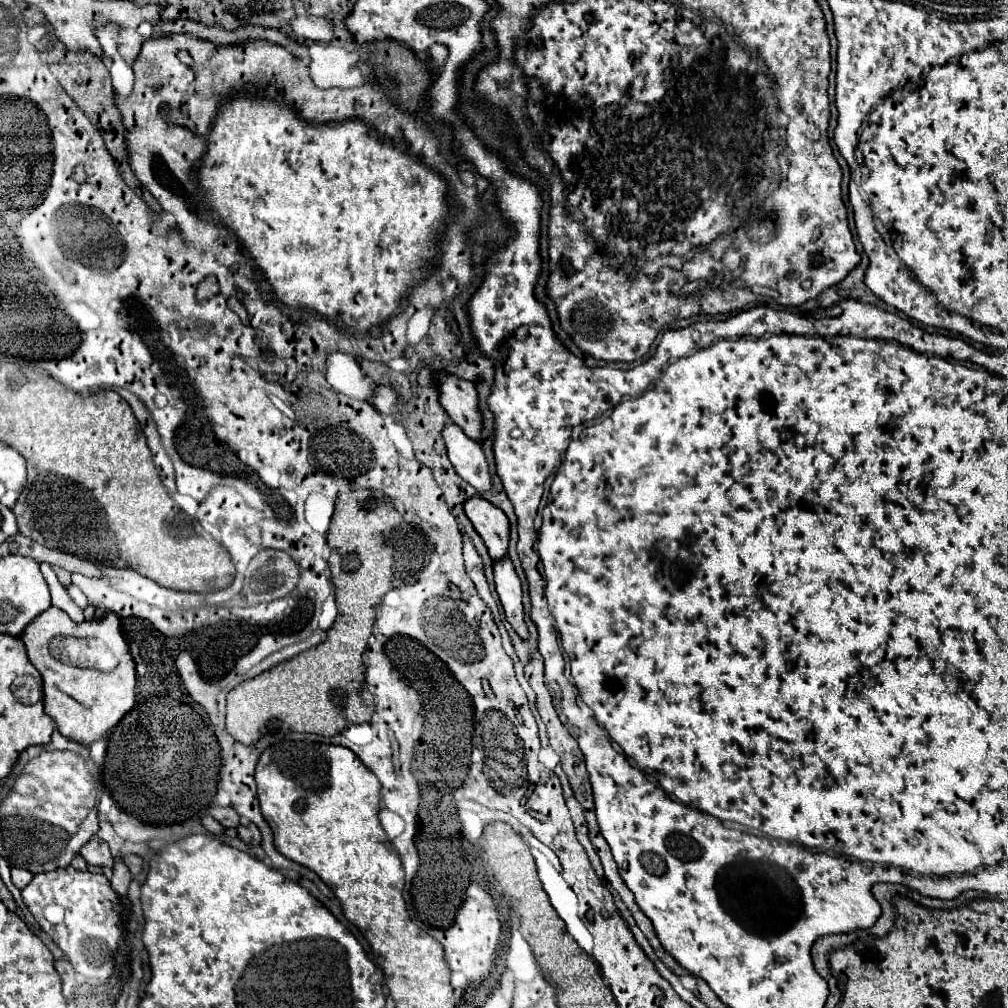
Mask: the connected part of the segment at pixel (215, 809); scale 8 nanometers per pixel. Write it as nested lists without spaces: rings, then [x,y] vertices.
[[[210,806],[208,814],[212,818],[216,818],[224,828],[236,828],[240,824],[240,816],[228,806],[228,808],[220,808],[220,806]]]

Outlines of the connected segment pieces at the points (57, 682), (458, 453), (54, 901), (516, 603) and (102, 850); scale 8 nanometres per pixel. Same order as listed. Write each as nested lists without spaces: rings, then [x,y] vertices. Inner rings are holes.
[[[50,606],[24,628],[22,642],[28,650],[30,662],[42,674],[44,706],[48,710],[48,716],[56,722],[56,728],[68,740],[74,740],[82,746],[90,746],[92,742],[104,738],[112,728],[116,727],[120,718],[136,706],[136,682],[138,682],[136,664],[128,652],[126,640],[122,638],[120,620],[114,614],[106,616],[104,620],[90,620],[76,624],[70,620],[70,616],[64,610]],[[54,636],[78,636],[78,638],[98,636],[104,640],[110,638],[110,642],[114,642],[114,648],[118,648],[120,662],[112,672],[82,670],[70,664],[62,664],[60,660],[52,658],[48,652],[48,642]]]
[[[448,424],[442,436],[448,448],[448,458],[454,464],[458,476],[474,486],[478,492],[490,490],[492,476],[480,442],[468,438],[456,424]]]
[[[72,866],[40,872],[22,890],[22,900],[38,924],[60,946],[76,972],[88,976],[92,984],[104,984],[114,970],[114,954],[122,938],[120,898],[102,874],[80,872]]]
[[[502,558],[494,562],[494,580],[496,580],[498,598],[506,612],[506,620],[512,624],[512,628],[520,638],[528,638],[528,626],[524,622],[524,610],[522,610],[520,578],[510,558]]]
[[[92,838],[88,844],[84,844],[82,850],[80,850],[80,856],[88,864],[96,864],[96,866],[108,866],[108,868],[112,868],[112,864],[114,864],[114,858],[110,854],[108,844],[98,840],[98,838]]]

